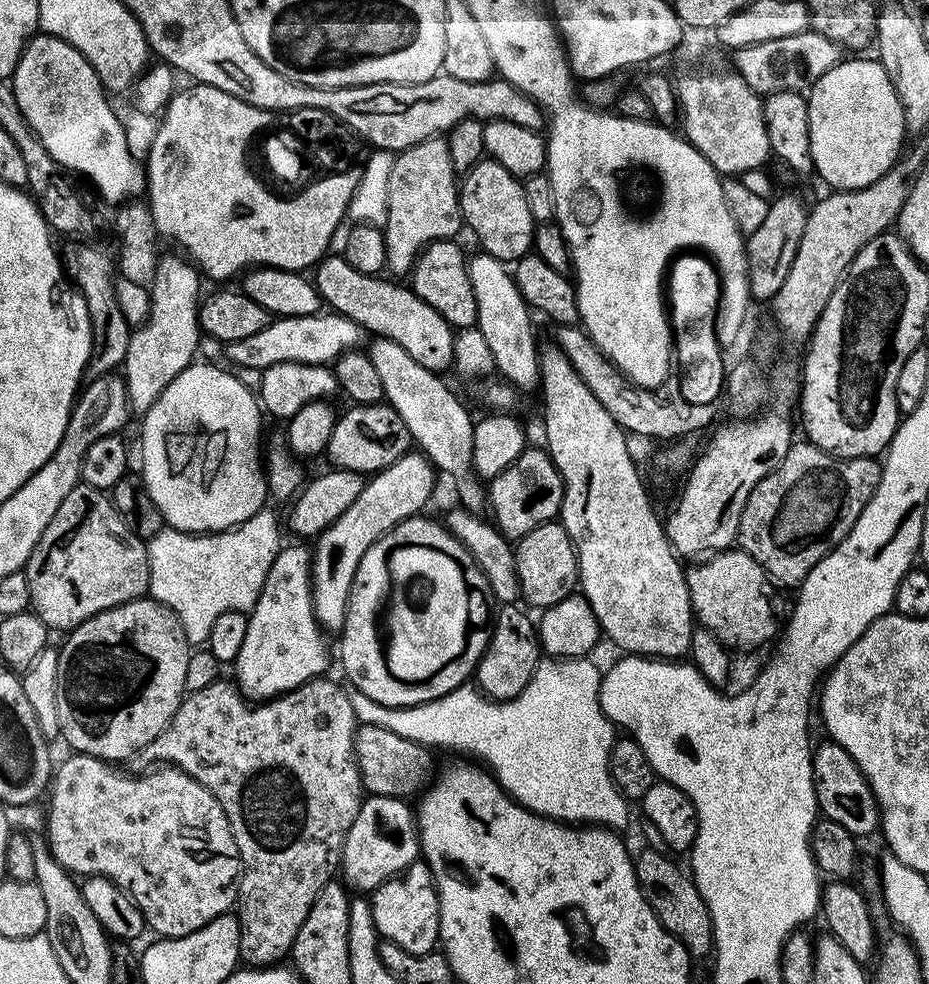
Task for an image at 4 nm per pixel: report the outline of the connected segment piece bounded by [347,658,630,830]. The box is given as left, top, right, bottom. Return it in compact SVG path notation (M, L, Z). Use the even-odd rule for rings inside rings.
M548 658L545 659L534 670L534 674L530 678L530 682L526 686L526 690L522 690L522 694L518 694L513 700L493 700L484 695L479 687L461 686L455 688L450 694L446 694L442 698L434 698L425 704L414 704L407 708L387 708L381 704L376 704L370 698L366 698L366 694L362 694L362 690L349 687L347 689L350 698L350 706L354 706L354 714L360 724L381 724L386 730L394 730L394 734L398 734L402 738L410 738L417 740L419 744L425 746L433 746L438 744L442 748L457 748L460 752L469 752L477 761L483 762L490 769L496 781L503 786L504 791L524 808L528 808L531 812L537 812L539 816L548 816L551 820L559 820L565 824L573 826L603 826L613 830L621 830L628 824L628 808L629 801L625 800L622 793L614 786L614 782L610 778L610 770L608 763L610 762L610 750L614 739L614 725L609 720L608 715L602 710L600 705L600 677L601 669L596 669L588 658Z

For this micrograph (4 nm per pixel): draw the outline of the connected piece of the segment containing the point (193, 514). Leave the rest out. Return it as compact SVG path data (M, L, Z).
M193 362L189 364L166 390L154 402L154 406L149 412L143 413L144 429L140 432L140 464L144 467L142 479L150 498L158 506L158 510L164 516L165 525L169 528L177 528L180 532L194 532L197 534L207 534L210 532L226 532L230 528L236 528L242 522L246 522L254 514L258 514L260 509L265 507L269 499L268 482L265 469L262 467L262 448L260 452L260 416L262 417L262 408L258 403L257 397L239 380L236 376L231 376L228 372L223 372L220 368L215 368L212 364L200 364Z

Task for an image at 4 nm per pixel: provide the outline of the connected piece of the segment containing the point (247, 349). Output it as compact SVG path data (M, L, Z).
M339 314L286 316L273 319L266 330L258 330L258 334L250 334L250 338L242 338L238 342L227 345L228 356L240 368L256 368L263 370L278 362L302 362L303 364L331 365L346 352L359 349L360 325L347 320Z

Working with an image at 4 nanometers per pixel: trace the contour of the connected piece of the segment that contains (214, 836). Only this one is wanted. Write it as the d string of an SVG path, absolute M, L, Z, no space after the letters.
M83 754L69 755L69 760L59 761L54 772L54 779L50 784L50 795L48 800L48 836L46 843L48 850L54 854L56 861L63 866L67 872L71 872L80 878L89 876L105 876L112 880L128 897L136 903L138 910L144 916L144 923L149 929L156 931L155 935L160 938L171 938L173 936L185 936L202 926L206 926L214 918L225 915L228 908L233 907L234 893L238 888L240 878L240 855L234 834L230 830L230 822L222 810L222 806L206 790L206 786L199 784L194 778L187 776L180 768L171 766L156 766L145 776L131 776L128 772L119 772L119 767L111 763L99 760L97 756L86 756Z

